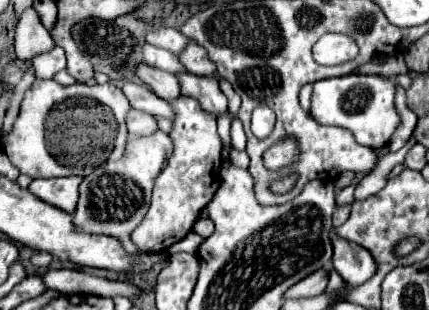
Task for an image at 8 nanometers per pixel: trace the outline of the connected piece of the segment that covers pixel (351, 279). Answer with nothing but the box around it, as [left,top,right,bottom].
[330,230,376,286]

